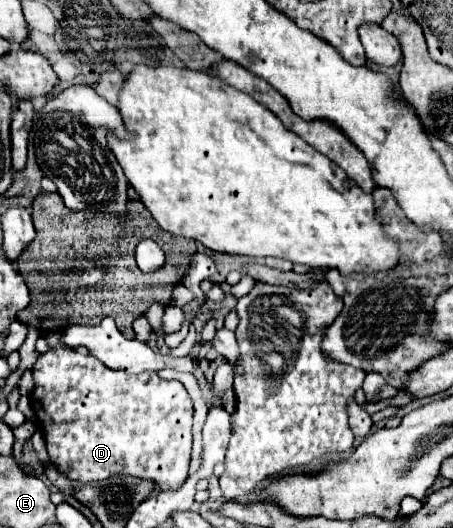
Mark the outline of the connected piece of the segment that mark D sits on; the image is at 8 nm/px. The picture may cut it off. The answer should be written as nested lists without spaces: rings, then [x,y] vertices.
[[[59,332],[47,334],[47,342],[53,348],[41,354],[33,368],[37,388],[29,398],[53,466],[69,476],[69,480],[81,484],[105,480],[113,474],[127,474],[139,480],[157,482],[157,488],[163,492],[181,488],[187,480],[193,442],[194,408],[185,386],[179,380],[163,380],[157,372],[127,374],[123,370],[111,370],[99,360],[79,356],[79,352],[67,348]]]

